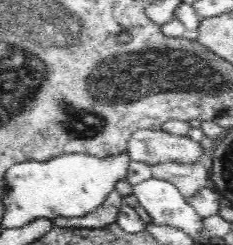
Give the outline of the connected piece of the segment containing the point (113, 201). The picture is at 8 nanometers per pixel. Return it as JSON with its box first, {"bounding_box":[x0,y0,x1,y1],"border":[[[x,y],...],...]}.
{"bounding_box":[56,189,124,229],"border":[[[114,189],[109,193],[108,199],[92,213],[87,213],[87,216],[82,216],[78,220],[60,220],[56,225],[60,225],[60,227],[89,229],[106,227],[116,221],[116,218],[121,212],[121,207],[123,207],[124,204],[123,199],[124,197]]]}

